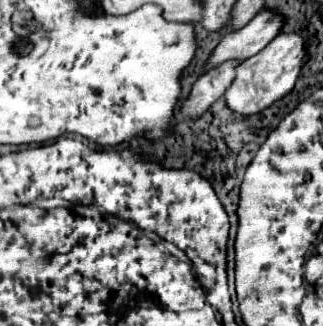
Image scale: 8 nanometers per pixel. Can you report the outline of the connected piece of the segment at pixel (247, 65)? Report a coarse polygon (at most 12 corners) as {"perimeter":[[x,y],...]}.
{"perimeter":[[279,34],[237,66],[227,108],[251,116],[293,90],[305,40]]}

